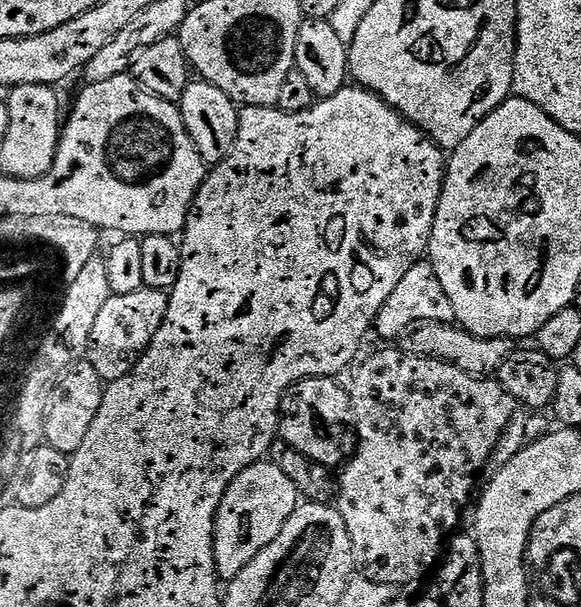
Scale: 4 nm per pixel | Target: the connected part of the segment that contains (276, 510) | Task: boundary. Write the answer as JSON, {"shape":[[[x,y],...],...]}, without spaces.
{"shape":[[[257,462],[250,465],[242,474],[230,482],[226,494],[216,511],[216,529],[214,530],[214,562],[216,563],[216,575],[221,581],[232,580],[278,534],[282,534],[282,528],[294,510],[298,507],[298,493],[294,482],[278,470],[278,466],[271,462]]]}

